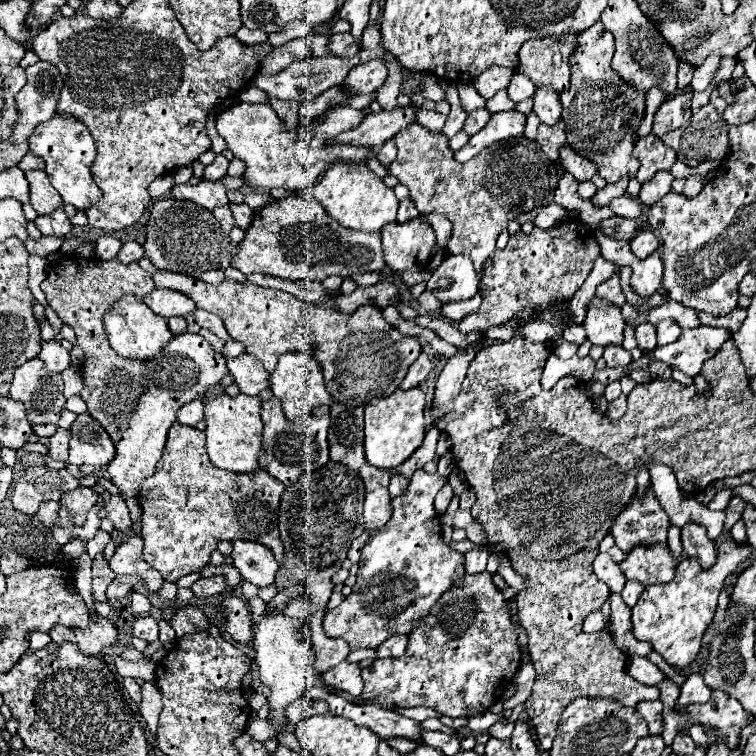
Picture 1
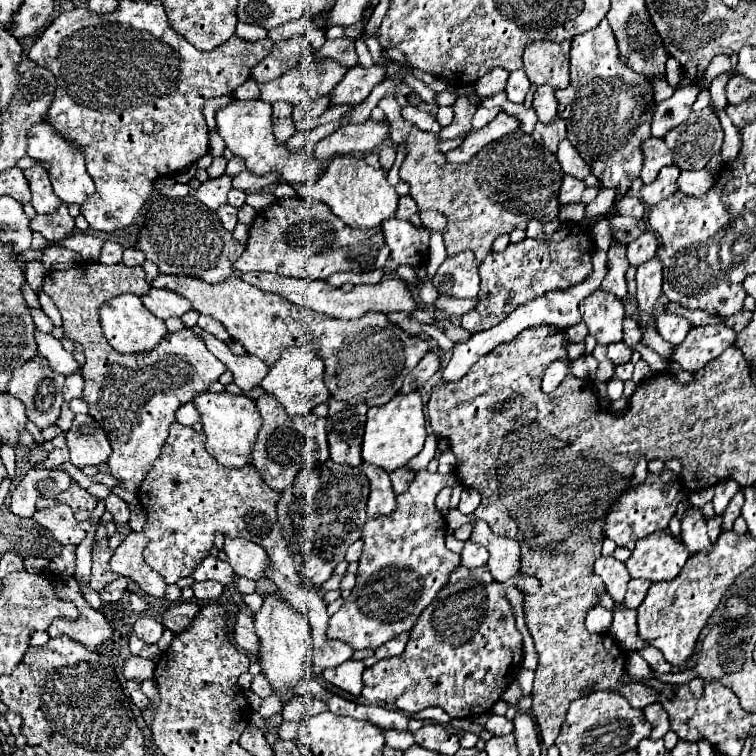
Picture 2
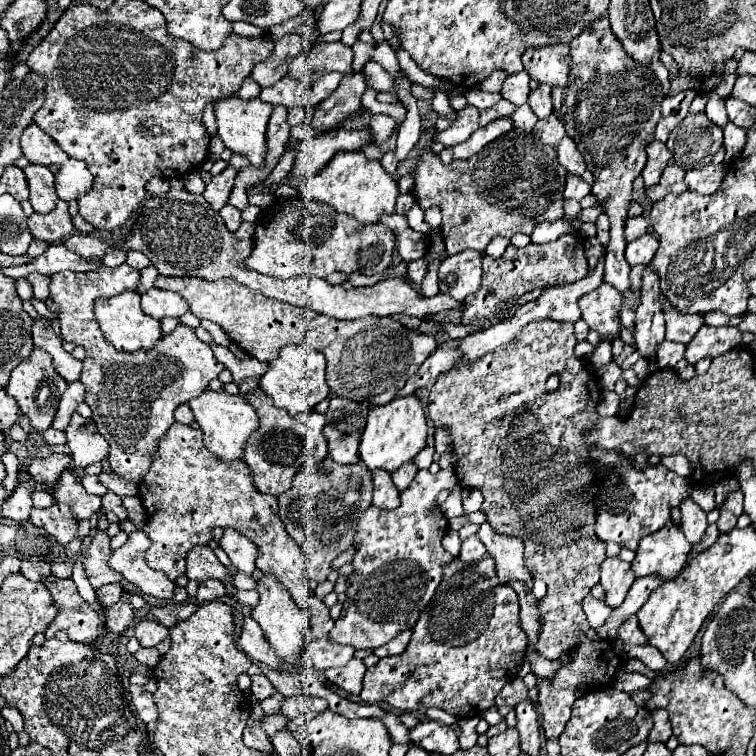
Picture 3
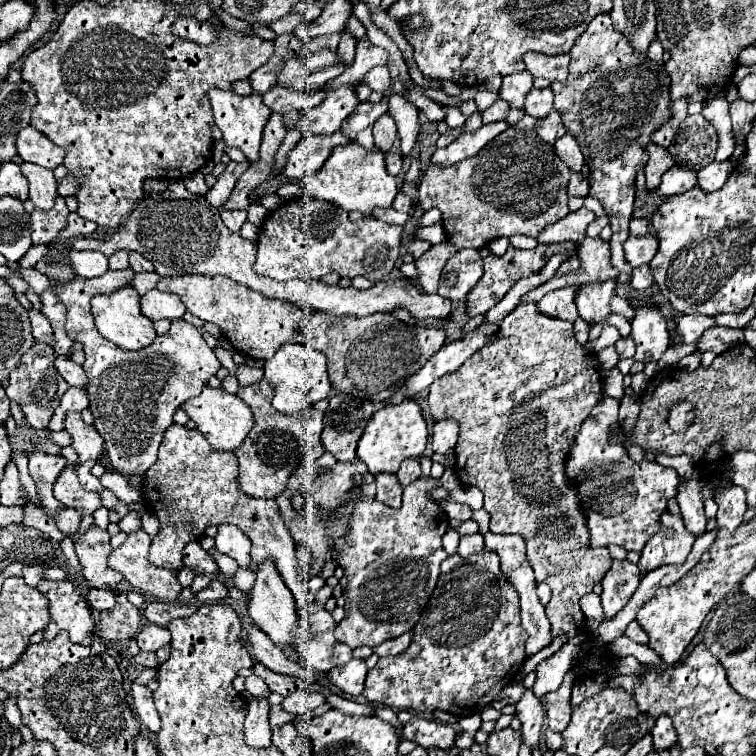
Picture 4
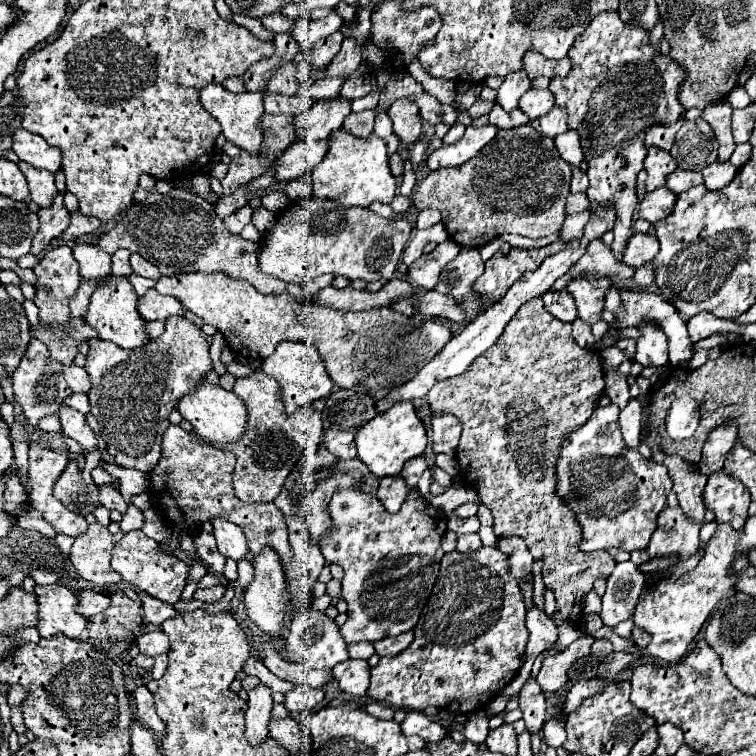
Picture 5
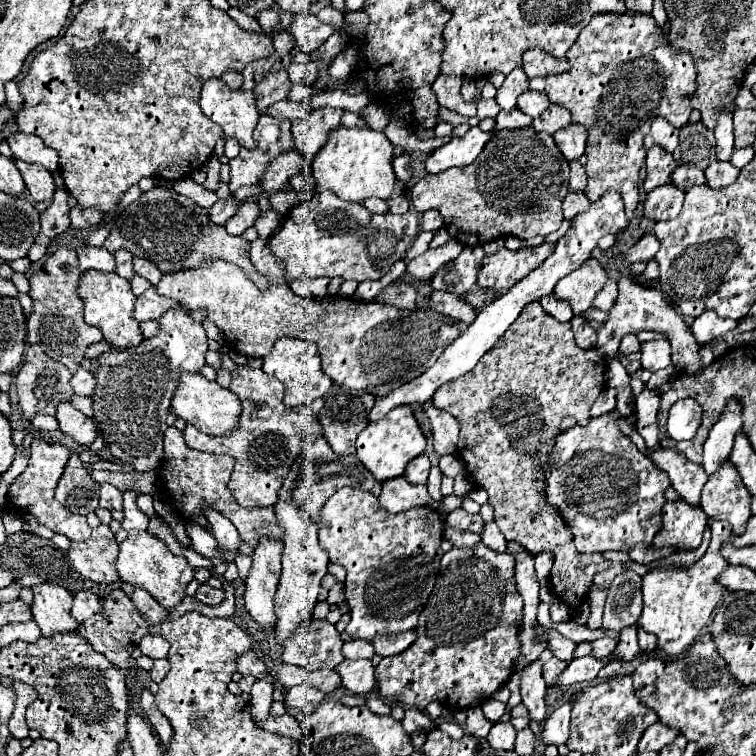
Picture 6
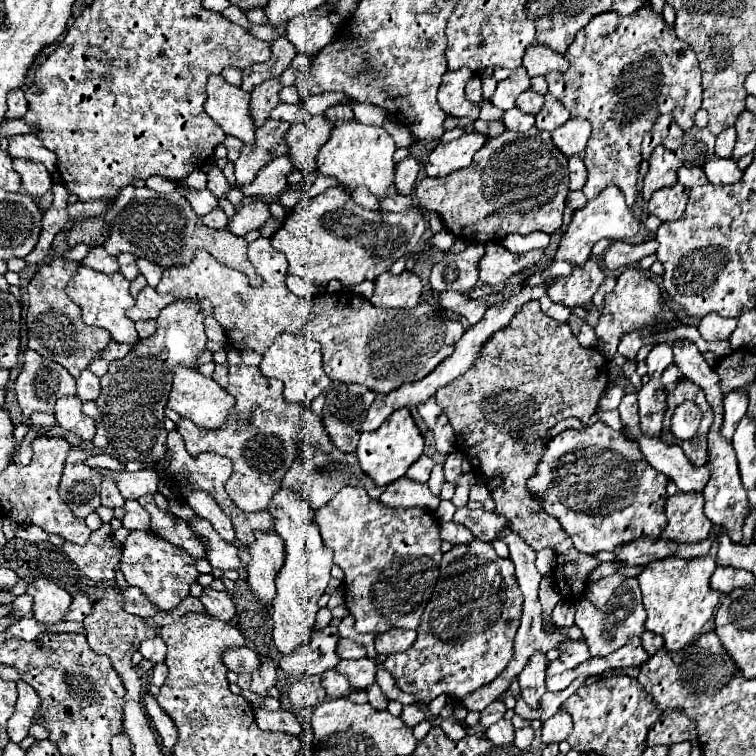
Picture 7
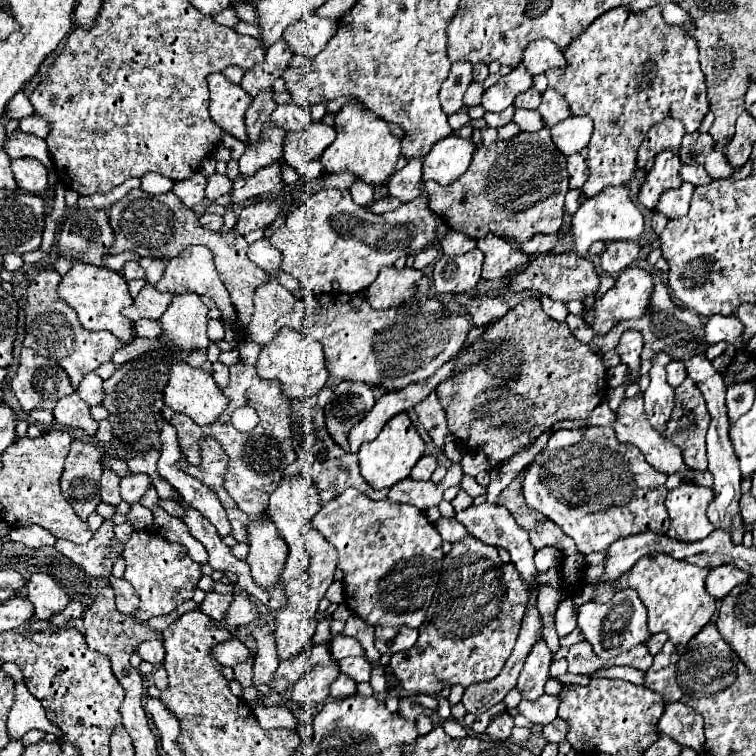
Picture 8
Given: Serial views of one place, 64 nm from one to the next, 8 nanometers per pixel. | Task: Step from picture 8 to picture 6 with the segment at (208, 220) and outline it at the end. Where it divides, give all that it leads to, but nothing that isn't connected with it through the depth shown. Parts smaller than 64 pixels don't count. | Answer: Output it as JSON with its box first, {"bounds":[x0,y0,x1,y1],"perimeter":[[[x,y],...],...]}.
{"bounds":[210,196,240,224],"perimeter":[[[230,196],[230,198],[226,198],[226,200],[218,200],[218,202],[210,208],[210,220],[216,222],[216,224],[224,224],[230,216],[236,214],[238,206],[240,206],[240,202],[238,202],[234,196]]]}

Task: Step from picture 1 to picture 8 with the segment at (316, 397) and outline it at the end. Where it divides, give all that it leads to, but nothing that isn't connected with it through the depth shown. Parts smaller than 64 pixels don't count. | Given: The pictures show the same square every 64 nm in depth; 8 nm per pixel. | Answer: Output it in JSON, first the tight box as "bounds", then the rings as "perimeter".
{"bounds":[256,328,328,398],"perimeter":[[[290,328],[280,330],[278,336],[262,348],[256,370],[258,370],[260,378],[280,380],[282,382],[282,392],[284,392],[286,398],[316,396],[328,380],[328,372],[324,368],[324,354],[322,354],[320,342],[316,342],[314,338],[304,336],[296,330],[290,330]]]}

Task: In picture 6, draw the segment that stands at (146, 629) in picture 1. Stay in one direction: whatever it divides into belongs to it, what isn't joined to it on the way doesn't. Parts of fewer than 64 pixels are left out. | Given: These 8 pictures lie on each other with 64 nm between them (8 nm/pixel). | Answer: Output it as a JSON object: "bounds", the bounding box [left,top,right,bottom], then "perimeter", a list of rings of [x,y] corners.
{"bounds":[138,634,170,658],"perimeter":[[[146,634],[142,638],[142,642],[138,644],[138,648],[142,650],[144,656],[150,656],[150,658],[166,658],[168,656],[168,650],[170,650],[170,644],[160,634]]]}

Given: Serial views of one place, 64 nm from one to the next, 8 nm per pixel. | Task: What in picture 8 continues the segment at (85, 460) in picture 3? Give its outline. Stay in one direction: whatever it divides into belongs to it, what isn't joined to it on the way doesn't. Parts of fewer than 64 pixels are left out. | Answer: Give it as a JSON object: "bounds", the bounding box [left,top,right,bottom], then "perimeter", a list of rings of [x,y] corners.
{"bounds":[54,392,98,436],"perimeter":[[[76,392],[56,402],[54,418],[58,424],[68,426],[68,428],[80,428],[88,436],[94,436],[98,430],[98,422],[90,416],[90,406],[84,400],[80,400]]]}

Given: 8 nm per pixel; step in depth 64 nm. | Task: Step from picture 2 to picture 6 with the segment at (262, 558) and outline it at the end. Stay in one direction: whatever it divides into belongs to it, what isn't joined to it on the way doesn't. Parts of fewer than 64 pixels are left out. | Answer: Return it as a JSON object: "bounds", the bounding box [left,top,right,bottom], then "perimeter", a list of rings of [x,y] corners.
{"bounds":[202,508,242,552],"perimeter":[[[202,508],[202,514],[208,518],[208,522],[212,526],[212,534],[218,540],[218,546],[222,550],[236,550],[236,552],[240,552],[242,538],[238,534],[236,526],[228,518],[224,518],[220,512],[212,510],[212,508]]]}

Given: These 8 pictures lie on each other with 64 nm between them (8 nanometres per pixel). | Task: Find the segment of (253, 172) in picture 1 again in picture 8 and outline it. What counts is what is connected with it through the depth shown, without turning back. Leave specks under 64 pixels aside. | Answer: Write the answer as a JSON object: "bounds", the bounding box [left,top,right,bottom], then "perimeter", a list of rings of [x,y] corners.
{"bounds":[208,74,252,142],"perimeter":[[[224,74],[208,76],[210,88],[210,116],[212,120],[228,134],[236,136],[242,142],[248,142],[244,114],[252,102],[252,96],[242,90],[242,86],[232,84],[224,78]]]}

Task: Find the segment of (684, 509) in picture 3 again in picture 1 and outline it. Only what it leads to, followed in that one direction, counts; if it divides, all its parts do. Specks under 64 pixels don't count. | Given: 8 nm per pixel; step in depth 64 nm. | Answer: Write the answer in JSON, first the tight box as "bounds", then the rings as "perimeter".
{"bounds":[682,524,716,570],"perimeter":[[[686,524],[682,528],[682,544],[688,558],[696,558],[702,570],[716,564],[716,544],[706,536],[706,530],[698,524]]]}

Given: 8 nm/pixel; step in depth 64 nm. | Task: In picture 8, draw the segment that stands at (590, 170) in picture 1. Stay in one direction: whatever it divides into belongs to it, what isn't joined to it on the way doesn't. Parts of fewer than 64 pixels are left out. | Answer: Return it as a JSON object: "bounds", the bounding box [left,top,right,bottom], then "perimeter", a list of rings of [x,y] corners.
{"bounds":[550,116,592,156],"perimeter":[[[570,116],[564,122],[556,124],[550,132],[552,142],[564,156],[578,154],[582,148],[586,148],[592,136],[592,120],[588,116]]]}

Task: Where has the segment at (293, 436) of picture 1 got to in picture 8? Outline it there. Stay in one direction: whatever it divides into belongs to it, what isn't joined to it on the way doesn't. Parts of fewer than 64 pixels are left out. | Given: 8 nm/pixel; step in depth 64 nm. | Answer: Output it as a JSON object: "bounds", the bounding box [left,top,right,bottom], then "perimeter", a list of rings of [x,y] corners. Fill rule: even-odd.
{"bounds":[170,364,296,516],"perimeter":[[[234,364],[230,366],[230,384],[224,388],[224,394],[230,398],[228,408],[222,412],[220,420],[216,420],[210,426],[198,426],[188,416],[176,414],[170,424],[176,428],[180,448],[184,450],[184,456],[190,464],[200,464],[200,440],[202,438],[216,438],[226,450],[230,462],[228,462],[228,474],[224,488],[230,494],[230,498],[238,504],[238,508],[250,516],[258,516],[266,512],[268,498],[276,490],[276,486],[282,482],[284,470],[288,464],[296,460],[296,452],[292,448],[292,428],[290,428],[290,400],[284,398],[280,390],[280,382],[262,380],[256,374],[254,366],[246,364]],[[240,406],[252,406],[258,412],[258,424],[250,432],[240,432],[232,426],[230,416]]]}

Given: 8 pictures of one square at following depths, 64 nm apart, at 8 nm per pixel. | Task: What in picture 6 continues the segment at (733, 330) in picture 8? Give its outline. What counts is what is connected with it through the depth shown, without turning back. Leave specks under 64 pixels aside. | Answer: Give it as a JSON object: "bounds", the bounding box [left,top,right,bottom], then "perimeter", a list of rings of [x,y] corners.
{"bounds":[690,310,736,344],"perimeter":[[[706,310],[704,314],[700,314],[690,326],[698,344],[720,338],[734,328],[736,328],[736,320],[724,320],[724,318],[716,316],[716,312],[712,312],[712,310]]]}

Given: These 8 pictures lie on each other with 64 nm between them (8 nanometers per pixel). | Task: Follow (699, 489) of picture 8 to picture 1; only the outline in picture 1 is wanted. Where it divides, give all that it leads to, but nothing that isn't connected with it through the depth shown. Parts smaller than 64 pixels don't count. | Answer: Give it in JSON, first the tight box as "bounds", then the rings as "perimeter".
{"bounds":[620,546,678,586],"perimeter":[[[634,546],[626,560],[620,562],[620,570],[626,580],[636,580],[642,586],[664,584],[674,578],[674,566],[678,562],[670,556],[668,546],[656,546],[652,550],[644,546]]]}

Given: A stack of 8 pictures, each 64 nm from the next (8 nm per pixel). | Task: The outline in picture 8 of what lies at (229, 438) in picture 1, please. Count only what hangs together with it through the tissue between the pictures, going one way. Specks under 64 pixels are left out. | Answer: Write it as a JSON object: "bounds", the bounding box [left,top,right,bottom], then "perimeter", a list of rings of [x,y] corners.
{"bounds":[164,362,228,426],"perimeter":[[[186,362],[174,364],[170,368],[170,380],[168,380],[168,386],[164,388],[164,402],[174,412],[180,412],[180,414],[190,416],[200,426],[214,424],[220,418],[220,414],[226,410],[226,406],[228,406],[228,398],[216,386],[214,378],[210,374],[206,374],[204,370],[200,370],[200,368],[192,368]]]}

